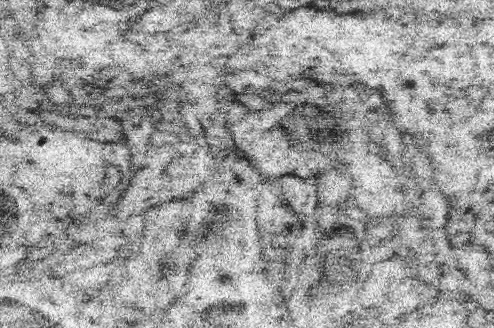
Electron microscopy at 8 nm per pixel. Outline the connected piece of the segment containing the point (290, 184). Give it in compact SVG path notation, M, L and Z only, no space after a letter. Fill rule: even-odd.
M285 176L280 177L273 185L288 201L288 204L301 215L310 215L315 210L318 183L305 178Z

